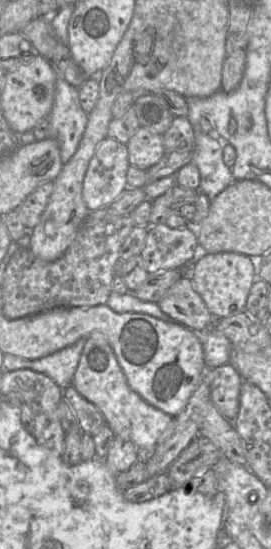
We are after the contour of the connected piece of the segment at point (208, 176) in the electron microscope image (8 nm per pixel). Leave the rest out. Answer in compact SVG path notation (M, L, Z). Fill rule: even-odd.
M195 103L188 104L186 118L194 131L191 163L197 166L200 173L198 191L205 193L211 201L235 181L232 169L223 161L223 148L230 144L215 130L204 132L199 122L204 113Z

